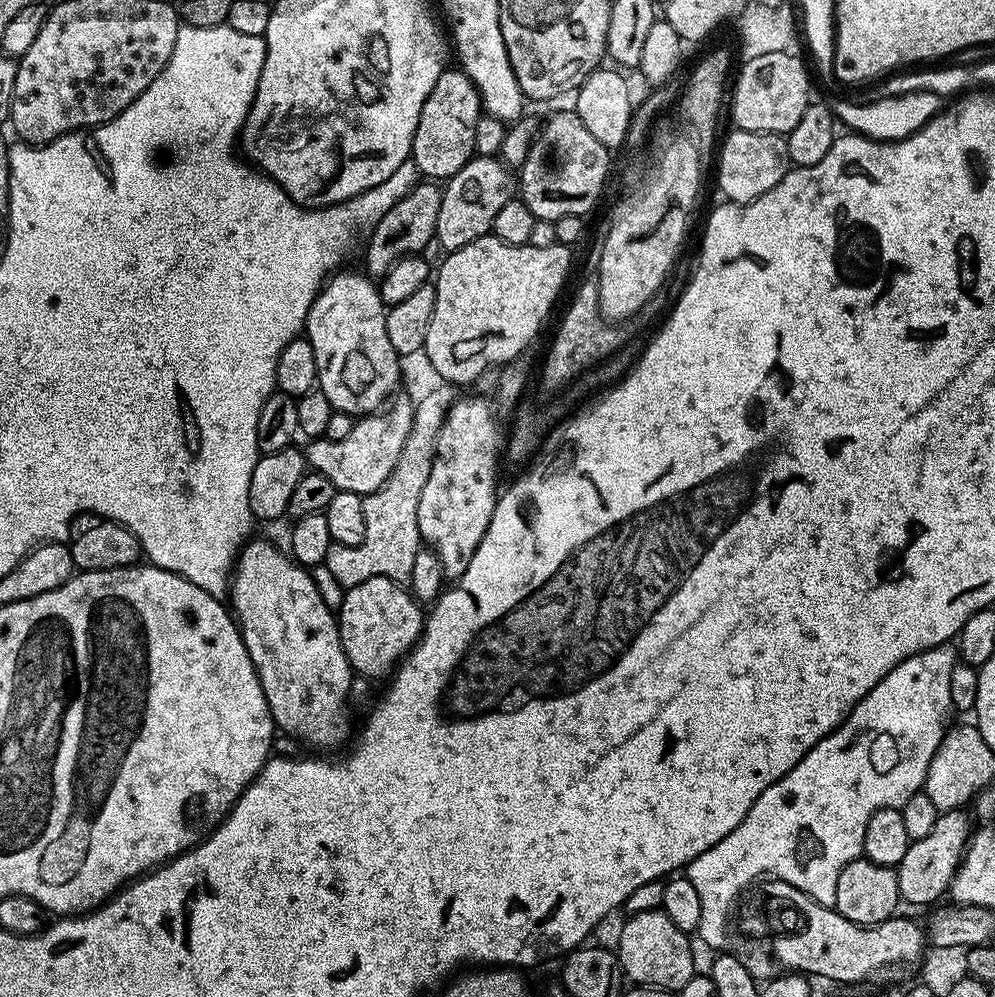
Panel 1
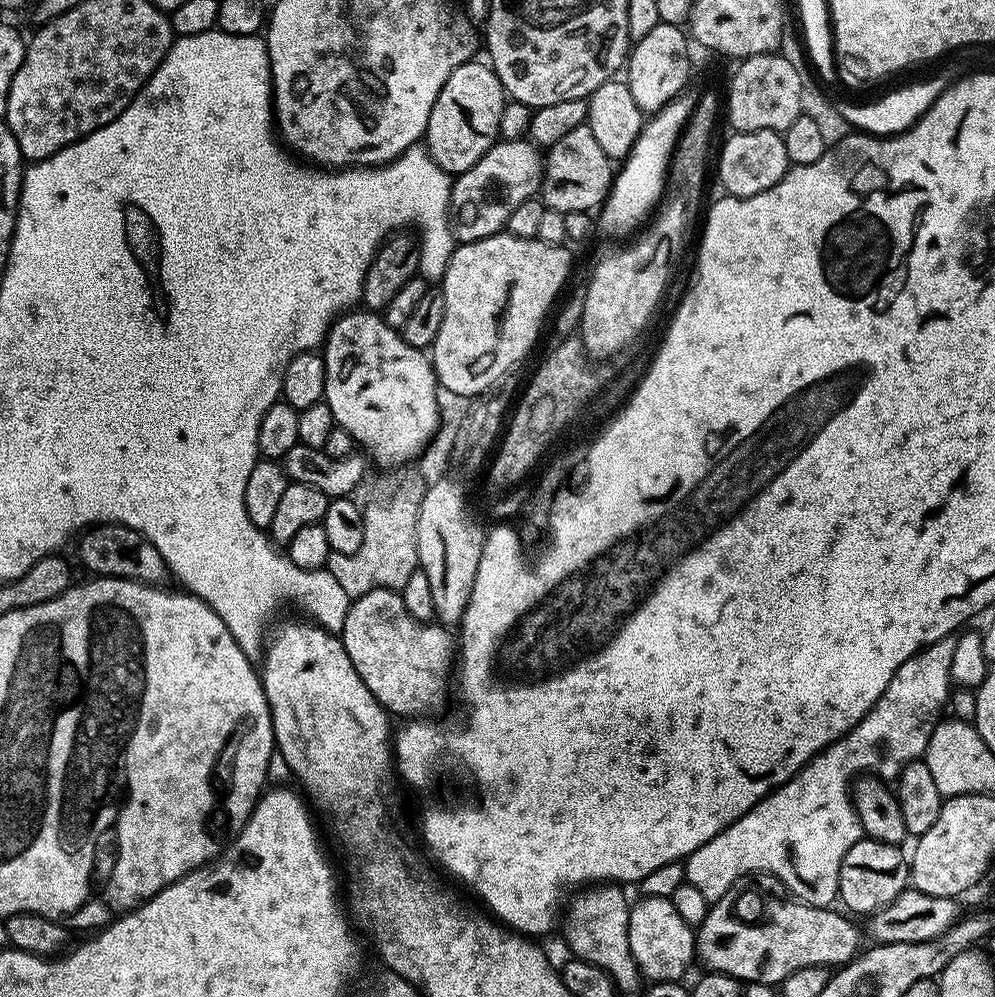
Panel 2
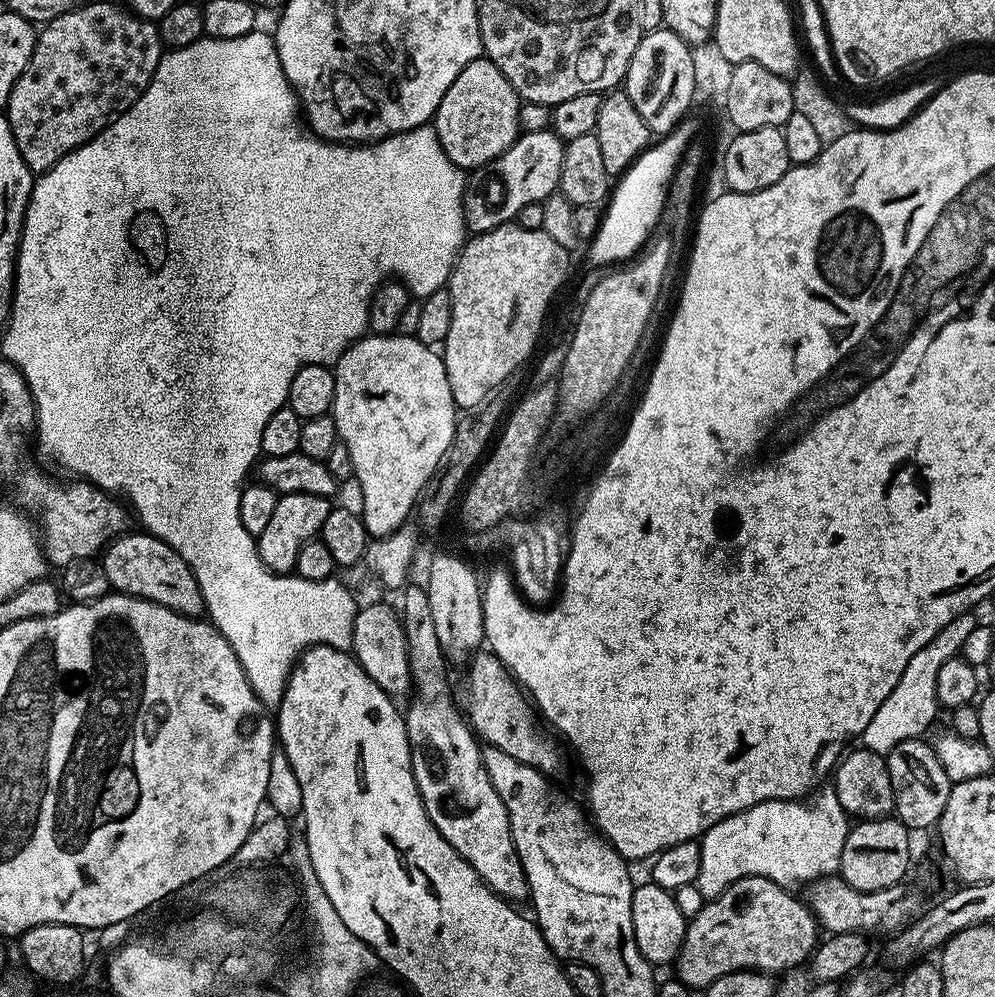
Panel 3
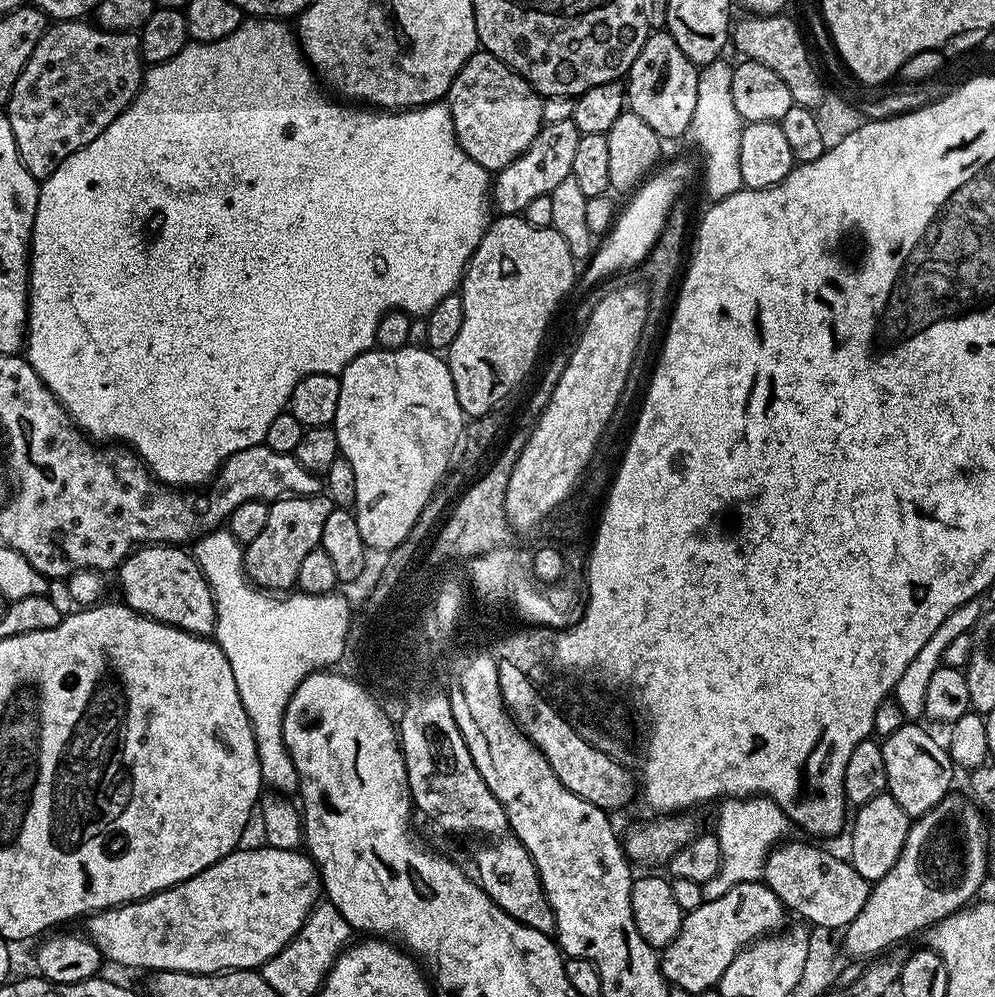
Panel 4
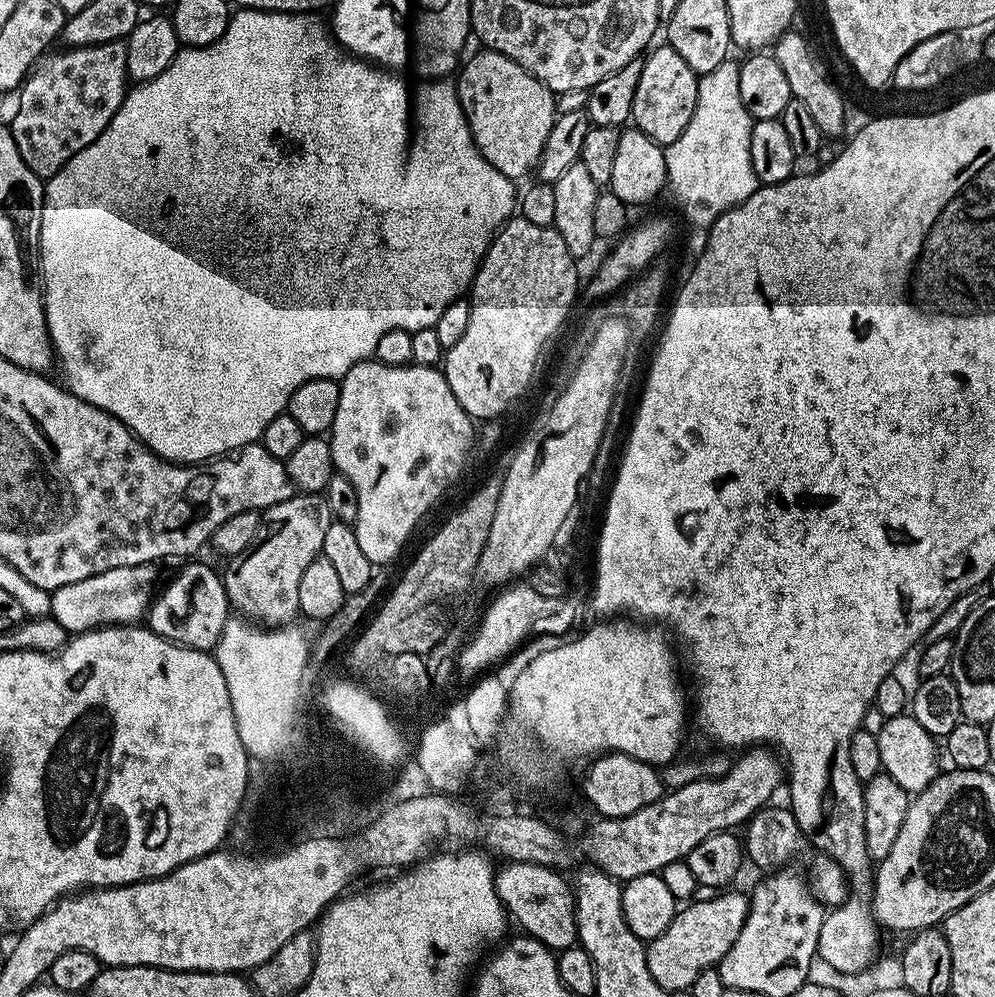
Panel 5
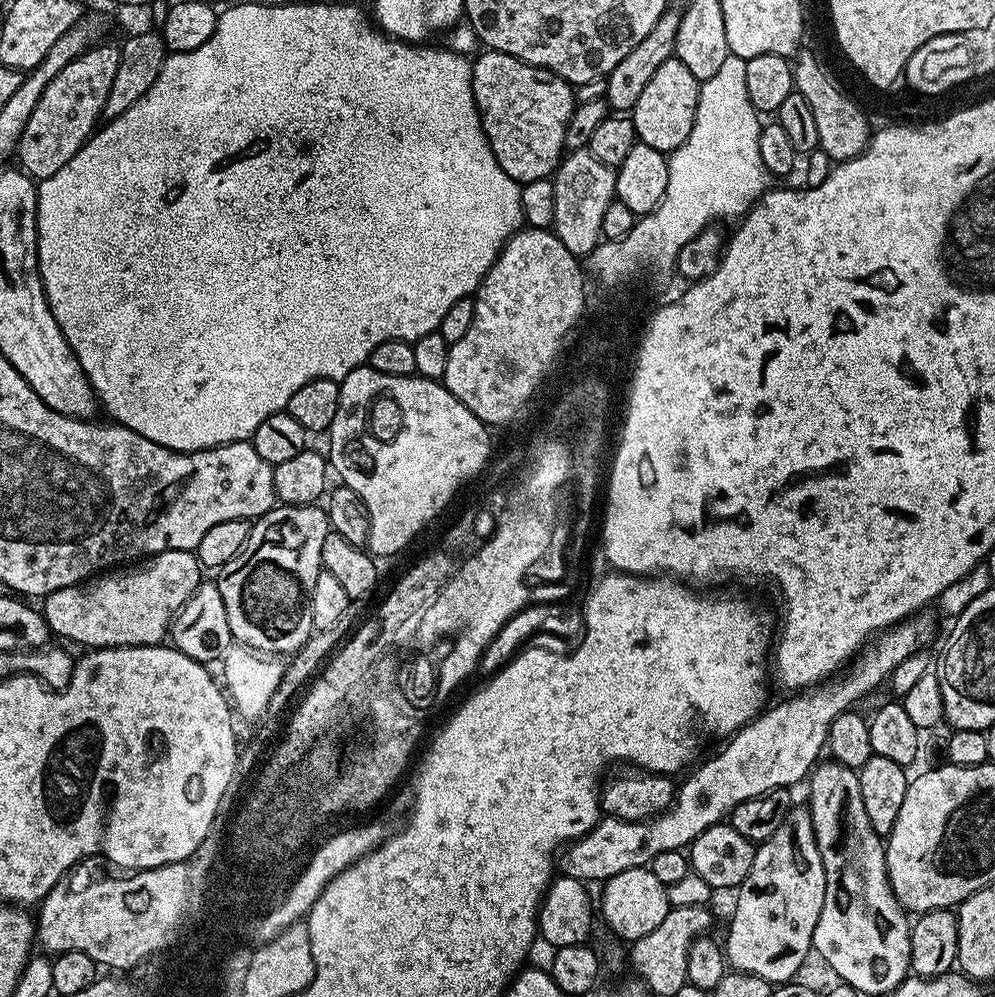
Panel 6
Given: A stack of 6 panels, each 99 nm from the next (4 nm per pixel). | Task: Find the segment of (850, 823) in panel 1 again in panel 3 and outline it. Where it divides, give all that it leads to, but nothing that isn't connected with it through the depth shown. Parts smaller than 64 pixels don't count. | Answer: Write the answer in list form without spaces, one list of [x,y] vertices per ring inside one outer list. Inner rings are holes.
[[[964,612],[958,618],[954,618],[954,622],[946,622],[946,626],[942,626],[942,630],[938,630],[938,634],[934,634],[934,638],[930,638],[930,642],[926,642],[926,646],[922,646],[922,650],[918,650],[918,654],[914,654],[910,662],[906,662],[906,670],[902,678],[898,678],[898,686],[894,686],[894,690],[890,690],[890,698],[886,698],[882,706],[878,706],[878,714],[870,718],[870,726],[866,726],[862,737],[863,747],[871,752],[887,754],[894,750],[894,746],[898,746],[898,742],[914,740],[925,735],[924,731],[935,722],[936,712],[938,713],[938,670],[942,662],[963,653],[966,637],[973,632],[978,623],[977,617],[974,617],[972,612]],[[824,786],[807,799],[767,800],[745,812],[734,814],[718,822],[699,841],[702,854],[702,870],[698,870],[695,886],[701,891],[705,901],[716,899],[734,882],[747,876],[765,876],[784,888],[795,889],[795,884],[807,886],[813,880],[823,880],[831,876],[840,867],[842,846],[846,846],[850,817],[842,802],[838,802],[835,787]]]

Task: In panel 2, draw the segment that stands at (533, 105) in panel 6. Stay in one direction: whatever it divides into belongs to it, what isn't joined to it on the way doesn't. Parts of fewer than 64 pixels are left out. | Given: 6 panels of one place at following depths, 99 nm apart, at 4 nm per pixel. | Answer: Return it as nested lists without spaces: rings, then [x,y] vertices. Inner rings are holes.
[[[476,58],[469,60],[446,78],[446,86],[442,86],[442,94],[438,94],[434,110],[430,110],[430,122],[424,131],[423,143],[428,153],[449,174],[470,170],[470,166],[481,160],[501,135],[506,93],[496,71],[487,63],[479,64],[478,61]]]

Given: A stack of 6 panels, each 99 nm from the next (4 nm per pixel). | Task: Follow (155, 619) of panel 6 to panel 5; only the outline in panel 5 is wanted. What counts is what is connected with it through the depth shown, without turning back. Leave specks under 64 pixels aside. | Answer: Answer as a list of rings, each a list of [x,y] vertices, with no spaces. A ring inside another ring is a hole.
[[[152,564],[122,566],[106,570],[102,574],[94,574],[90,578],[82,578],[82,582],[62,586],[52,593],[51,619],[56,620],[69,634],[143,621],[148,606],[154,599],[154,589],[157,587],[154,569]]]

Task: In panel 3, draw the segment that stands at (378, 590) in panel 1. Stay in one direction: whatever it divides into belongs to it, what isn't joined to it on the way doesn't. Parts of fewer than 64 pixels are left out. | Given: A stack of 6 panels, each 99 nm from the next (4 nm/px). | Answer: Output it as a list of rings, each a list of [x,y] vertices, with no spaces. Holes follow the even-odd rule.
[[[379,602],[359,609],[354,622],[351,655],[362,666],[362,670],[383,692],[393,698],[400,698],[404,691],[409,691],[408,647],[404,644],[404,626],[400,623],[397,609],[387,603]],[[488,650],[477,651],[471,657],[470,663],[472,669],[468,672],[466,720],[473,733],[487,747],[502,750],[510,754],[510,758],[518,758],[520,764],[528,764],[543,772],[545,776],[555,778],[564,768],[565,745],[541,727],[534,715],[532,701],[504,669],[504,663],[495,654]]]

